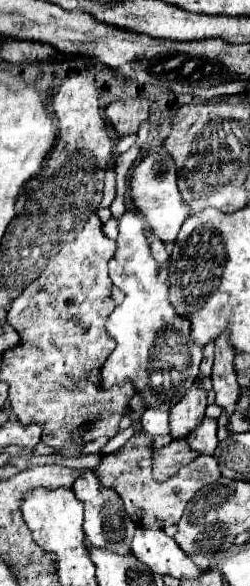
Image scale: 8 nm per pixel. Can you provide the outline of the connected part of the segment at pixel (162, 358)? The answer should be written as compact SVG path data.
M126 213L120 219L120 235L118 235L118 249L110 261L110 279L116 287L124 289L126 299L118 305L110 315L110 335L116 339L116 349L110 353L106 363L102 365L102 385L104 389L112 389L112 385L124 385L124 381L132 381L134 391L142 397L148 409L170 411L172 405L188 391L188 385L198 375L198 365L202 361L202 349L192 343L190 325L184 317L178 317L168 303L168 285L158 279L158 265L150 255L150 247L144 235L144 221L136 213Z

